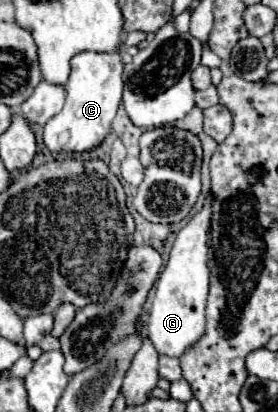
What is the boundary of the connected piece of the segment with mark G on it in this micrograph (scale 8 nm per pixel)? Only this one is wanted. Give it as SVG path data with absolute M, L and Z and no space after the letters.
M208 197L204 209L192 217L178 233L174 247L170 251L170 259L158 279L156 295L152 301L150 317L148 317L148 339L156 347L160 355L182 357L182 353L192 347L206 329L204 307L208 296L208 235L210 235L210 201Z

